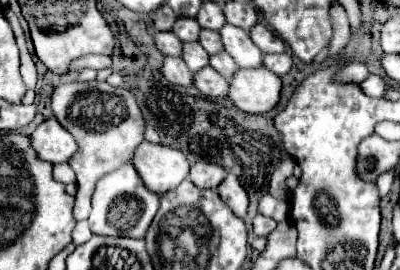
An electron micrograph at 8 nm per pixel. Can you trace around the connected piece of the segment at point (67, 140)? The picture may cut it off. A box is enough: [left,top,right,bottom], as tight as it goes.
[31,116,77,164]

